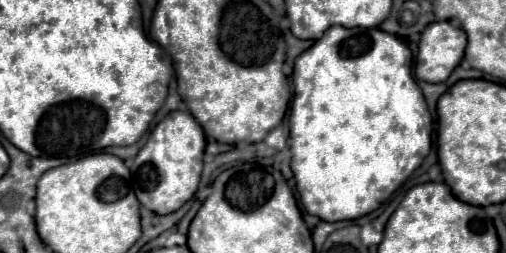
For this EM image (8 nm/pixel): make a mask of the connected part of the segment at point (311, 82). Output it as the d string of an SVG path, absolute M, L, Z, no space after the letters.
M340 25L328 29L322 35L322 39L318 39L310 49L306 49L302 55L296 57L294 73L292 73L294 99L290 107L290 151L292 151L292 171L296 179L296 189L300 193L300 201L304 209L310 215L320 217L322 221L348 221L348 219L358 219L362 215L368 215L376 211L380 203L386 203L390 195L412 175L412 171L416 171L422 165L424 157L431 150L432 134L436 129L432 126L432 115L428 111L424 95L412 75L413 60L412 51L407 43L396 35L390 35L382 29L346 29Z

